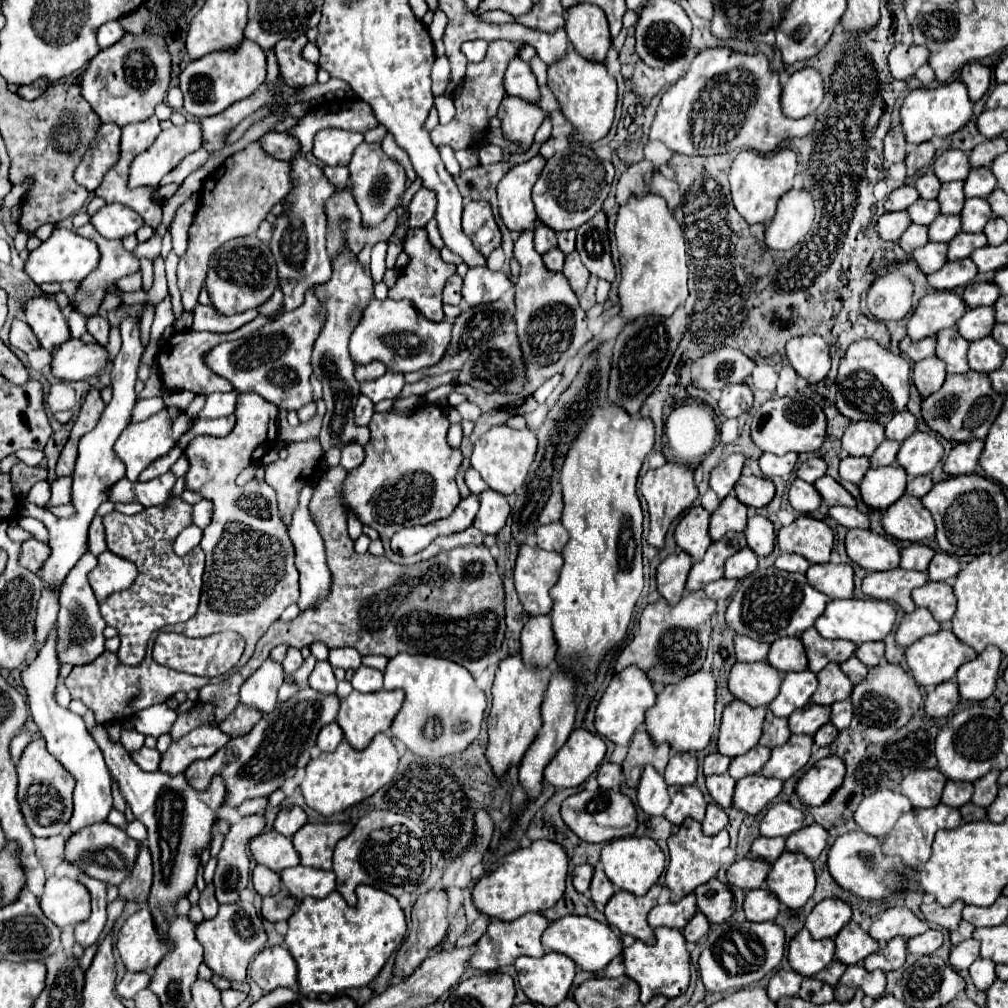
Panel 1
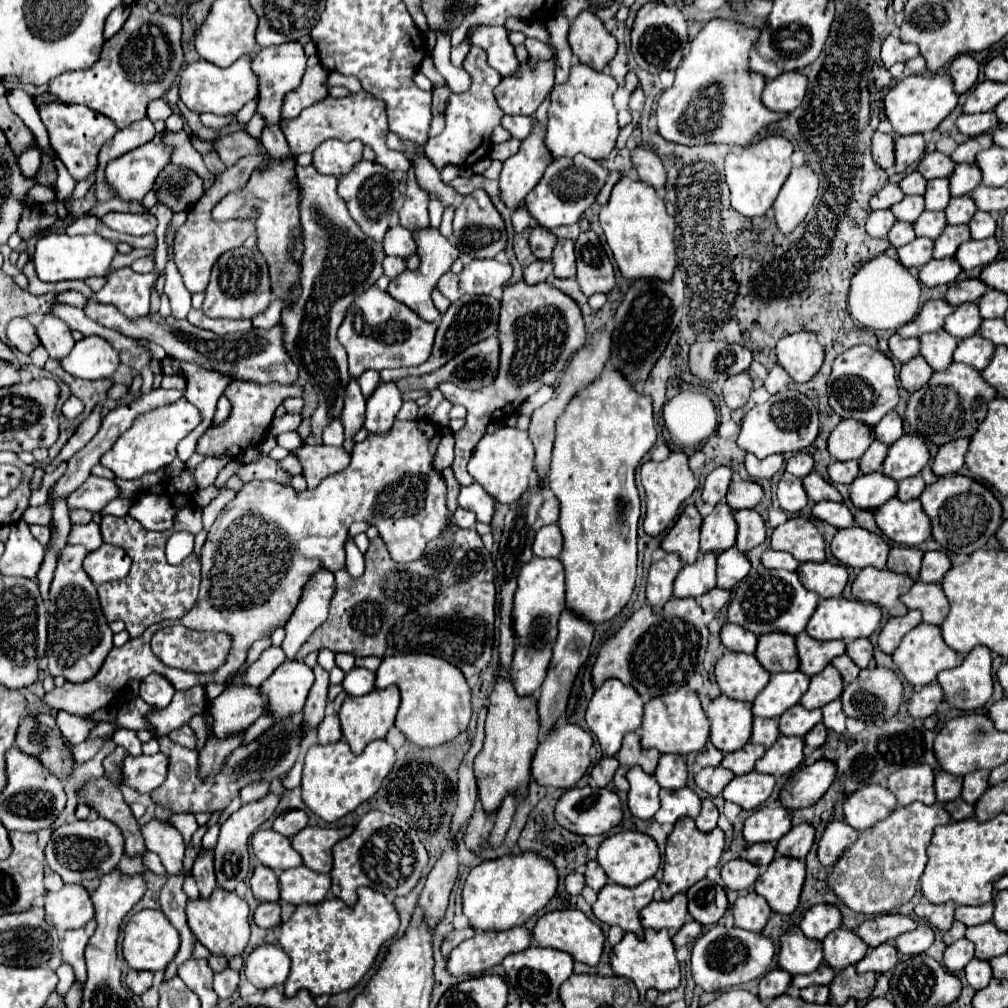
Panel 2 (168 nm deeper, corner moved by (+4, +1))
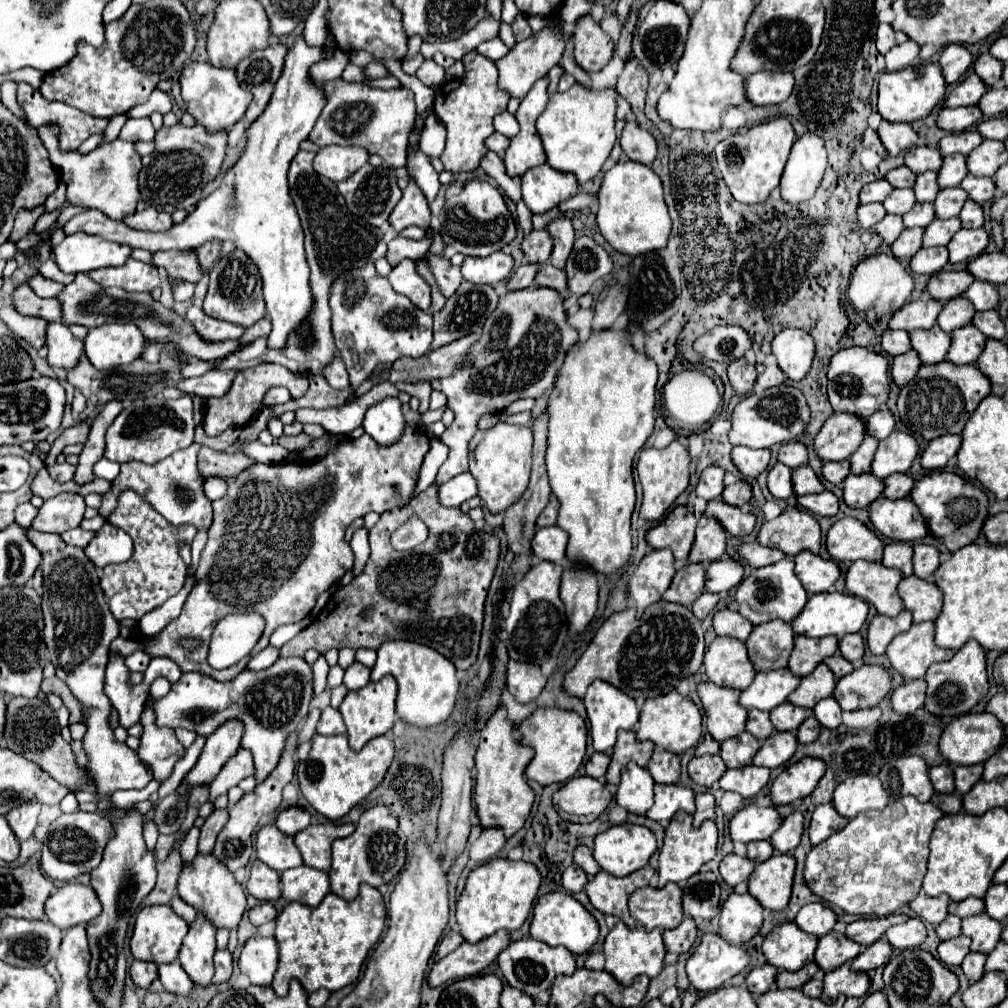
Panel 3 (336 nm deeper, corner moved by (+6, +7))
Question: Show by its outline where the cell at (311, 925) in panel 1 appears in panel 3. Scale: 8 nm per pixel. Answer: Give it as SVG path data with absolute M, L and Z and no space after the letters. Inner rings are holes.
M361 884L359 896L351 902L329 892L317 908L289 902L277 916L275 940L279 944L279 968L271 988L277 996L285 996L289 982L297 978L311 994L319 988L339 990L357 980L369 950L377 944L385 928L385 902L377 888Z

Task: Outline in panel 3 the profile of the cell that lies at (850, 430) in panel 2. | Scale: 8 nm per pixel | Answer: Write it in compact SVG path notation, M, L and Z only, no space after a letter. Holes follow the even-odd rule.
M833 414L815 436L815 452L823 462L849 458L865 438L865 422L851 414Z

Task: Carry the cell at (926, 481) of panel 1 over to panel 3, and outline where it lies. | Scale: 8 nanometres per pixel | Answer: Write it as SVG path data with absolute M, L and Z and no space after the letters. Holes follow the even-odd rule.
M893 474L893 476L887 476L885 478L885 496L891 498L891 500L897 500L897 498L907 498L909 492L913 490L915 486L915 480L911 478L911 474Z

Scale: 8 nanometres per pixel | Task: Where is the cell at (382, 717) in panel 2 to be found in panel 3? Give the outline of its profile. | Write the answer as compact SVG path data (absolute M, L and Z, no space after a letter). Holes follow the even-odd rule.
M383 676L377 684L369 682L361 690L347 692L343 704L339 706L339 712L341 712L343 722L347 726L347 738L349 738L349 746L353 750L361 750L371 738L381 736L393 728L393 724L395 724L395 698L397 698L397 682L393 676Z

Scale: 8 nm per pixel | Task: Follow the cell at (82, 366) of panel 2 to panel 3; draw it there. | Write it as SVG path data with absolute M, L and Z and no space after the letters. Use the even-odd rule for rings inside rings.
M103 324L87 332L83 354L93 368L107 370L139 358L145 340L135 324Z

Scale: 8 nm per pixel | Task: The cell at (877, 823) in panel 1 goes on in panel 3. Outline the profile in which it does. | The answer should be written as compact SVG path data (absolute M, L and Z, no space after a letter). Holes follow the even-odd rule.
M855 776L835 788L835 810L845 818L855 818L865 810L883 810L889 794L877 776Z

